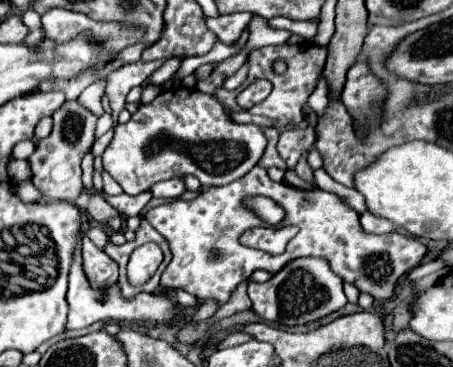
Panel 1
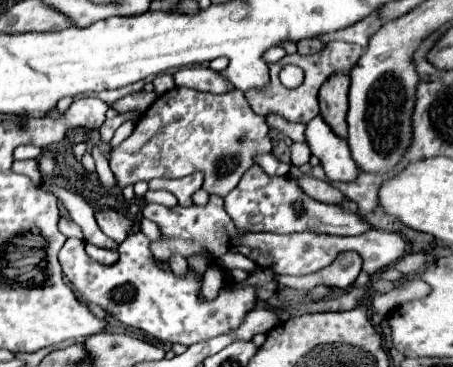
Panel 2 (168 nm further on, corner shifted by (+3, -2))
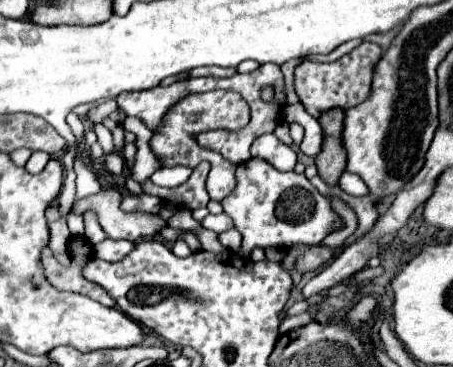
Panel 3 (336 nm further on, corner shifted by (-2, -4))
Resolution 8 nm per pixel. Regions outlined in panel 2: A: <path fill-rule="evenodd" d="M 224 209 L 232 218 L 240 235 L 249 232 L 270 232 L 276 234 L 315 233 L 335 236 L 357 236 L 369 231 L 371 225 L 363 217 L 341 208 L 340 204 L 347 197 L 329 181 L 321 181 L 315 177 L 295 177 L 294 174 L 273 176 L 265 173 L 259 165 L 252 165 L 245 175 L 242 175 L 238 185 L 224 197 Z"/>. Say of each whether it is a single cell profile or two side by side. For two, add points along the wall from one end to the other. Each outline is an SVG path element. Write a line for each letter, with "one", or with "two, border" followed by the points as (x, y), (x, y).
A: two, border (295, 177), (297, 184), (313, 198), (339, 205)

